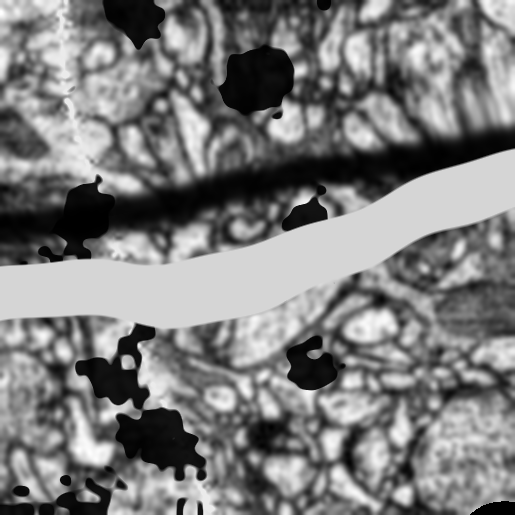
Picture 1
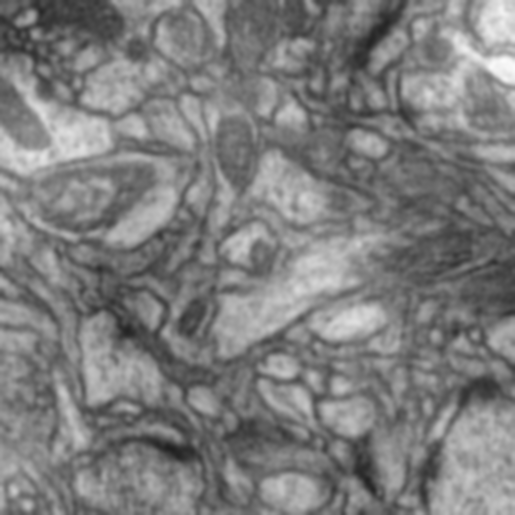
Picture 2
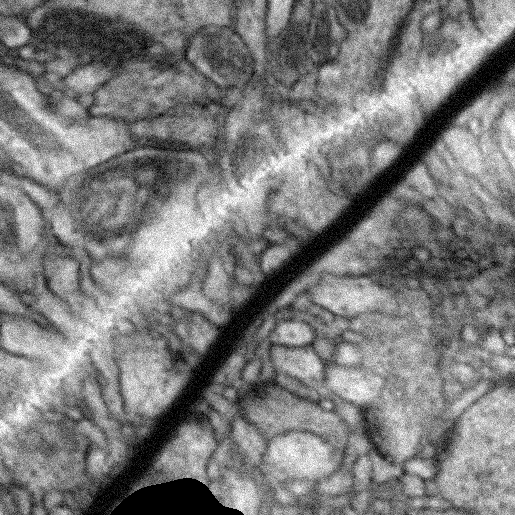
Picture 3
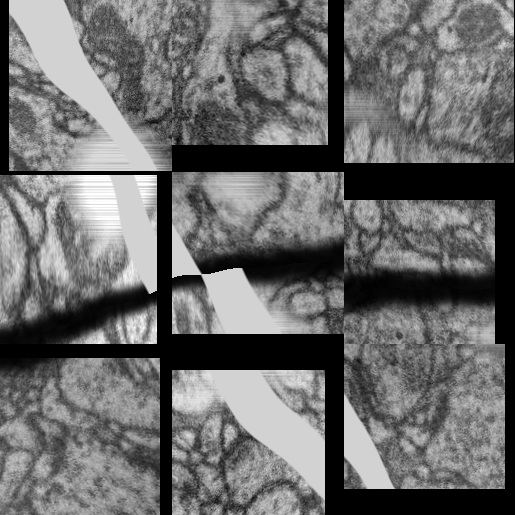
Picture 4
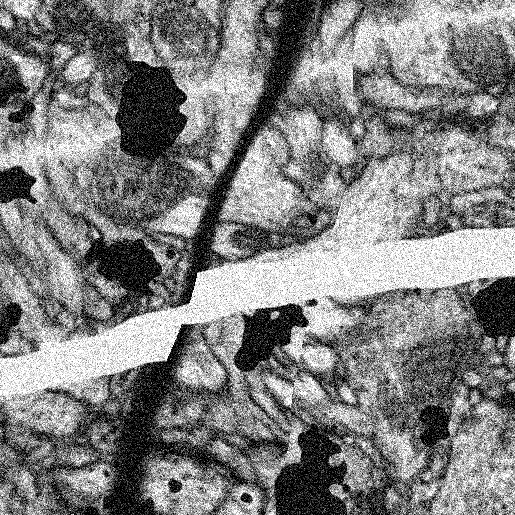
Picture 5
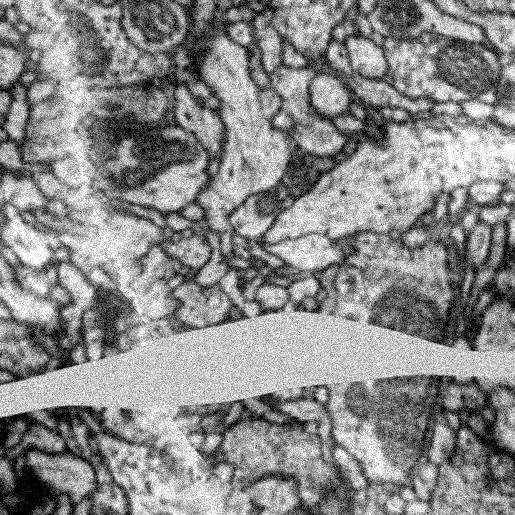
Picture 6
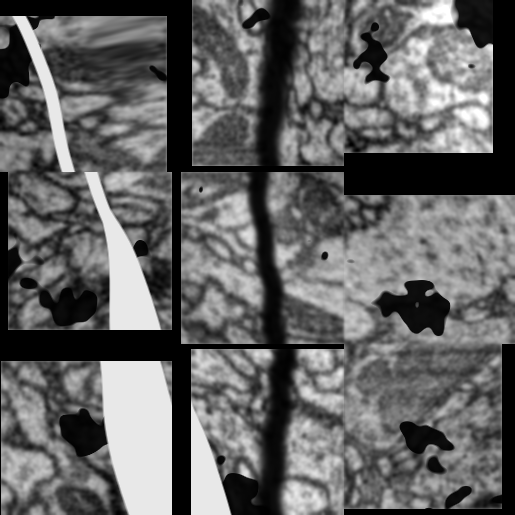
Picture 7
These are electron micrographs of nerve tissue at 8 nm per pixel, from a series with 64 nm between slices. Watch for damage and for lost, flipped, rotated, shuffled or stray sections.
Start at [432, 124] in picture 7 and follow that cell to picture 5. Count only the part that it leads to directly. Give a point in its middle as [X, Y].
[458, 107]

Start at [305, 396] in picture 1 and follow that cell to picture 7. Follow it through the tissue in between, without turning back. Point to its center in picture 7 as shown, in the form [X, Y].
[335, 381]

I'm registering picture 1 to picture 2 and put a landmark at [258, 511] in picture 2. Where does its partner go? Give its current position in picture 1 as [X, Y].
[258, 496]

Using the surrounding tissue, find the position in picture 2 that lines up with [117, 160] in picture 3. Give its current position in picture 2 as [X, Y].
[96, 160]

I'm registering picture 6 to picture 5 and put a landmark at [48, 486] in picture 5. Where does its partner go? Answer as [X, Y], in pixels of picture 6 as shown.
[22, 470]

